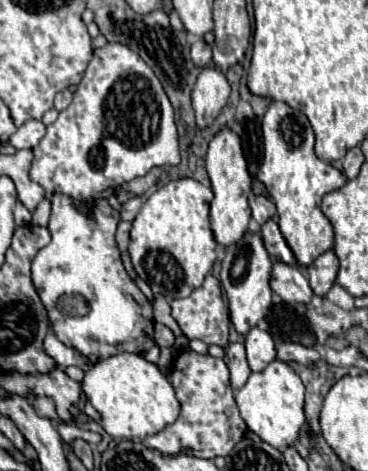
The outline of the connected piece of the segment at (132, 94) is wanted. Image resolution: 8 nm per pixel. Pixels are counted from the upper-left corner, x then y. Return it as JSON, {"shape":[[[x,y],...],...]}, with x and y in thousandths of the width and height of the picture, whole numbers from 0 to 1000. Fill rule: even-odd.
{"shape":[[[291,91],[274,104],[258,104],[253,125],[204,193],[198,219],[160,240],[160,253],[128,270],[122,291],[90,316],[90,359],[84,376],[101,384],[133,414],[171,410],[204,427],[258,431],[291,423],[334,389],[351,389],[372,376],[399,372],[416,355],[486,350],[486,287],[470,244],[470,223],[459,219],[438,172],[372,113],[340,96]]]}

